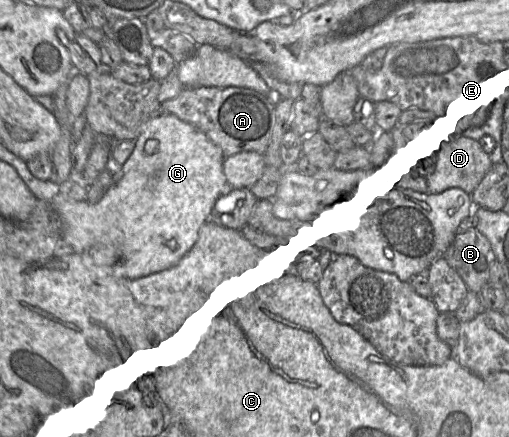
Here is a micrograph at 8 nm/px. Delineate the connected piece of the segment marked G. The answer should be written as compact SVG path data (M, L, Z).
M161 113L152 118L143 125L142 131L134 141L135 146L132 153L125 163L118 168L115 182L106 190L105 195L99 202L74 201L62 193L55 195L50 202L51 208L60 224L62 238L76 254L81 256L82 262L85 266L88 266L88 270L99 277L134 280L162 272L176 265L195 245L200 228L210 221L210 215L216 201L229 189L223 169L225 158L221 150L202 131L190 123L180 120L175 115Z

